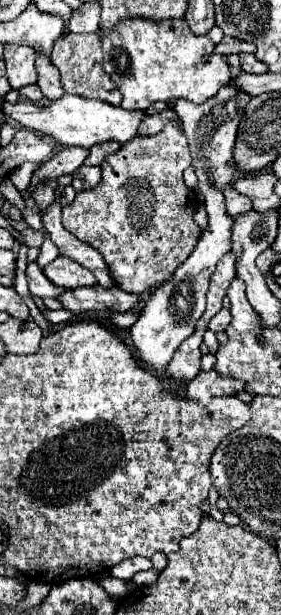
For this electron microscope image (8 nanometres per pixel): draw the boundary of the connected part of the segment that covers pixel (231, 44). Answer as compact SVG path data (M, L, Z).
M224 36L218 44L216 44L216 54L224 54L224 56L230 56L230 54L240 54L240 52L250 52L254 54L256 52L256 46L254 44L248 44L248 42L240 42L232 36Z

